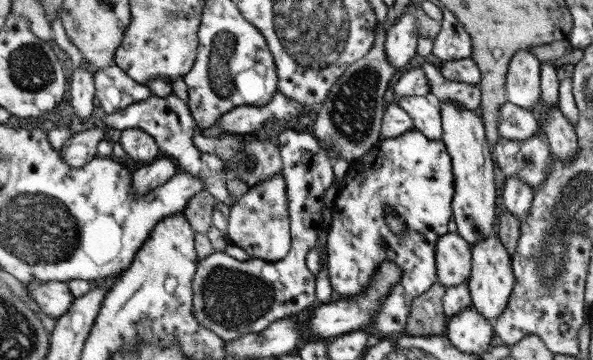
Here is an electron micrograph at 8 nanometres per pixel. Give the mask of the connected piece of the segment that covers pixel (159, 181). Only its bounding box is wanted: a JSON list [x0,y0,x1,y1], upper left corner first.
[132,155,180,195]

